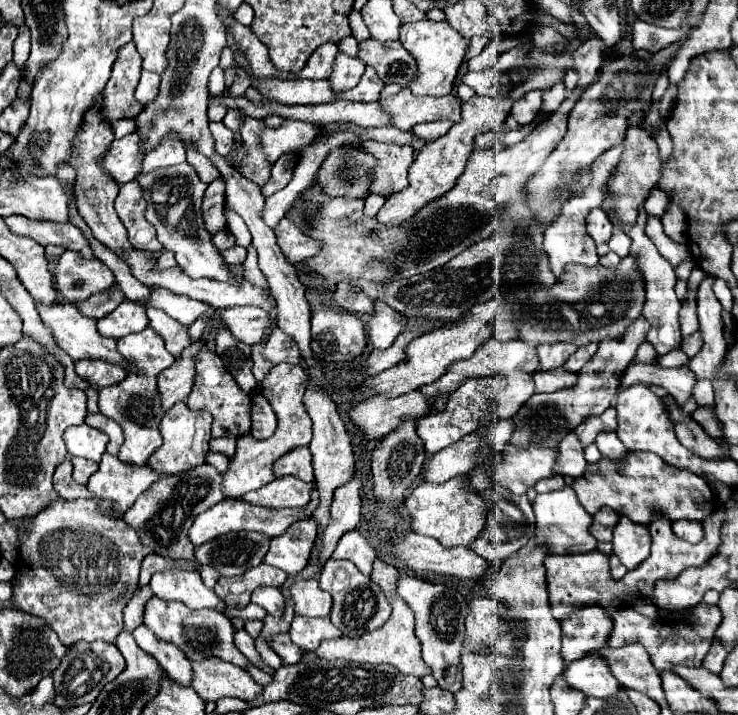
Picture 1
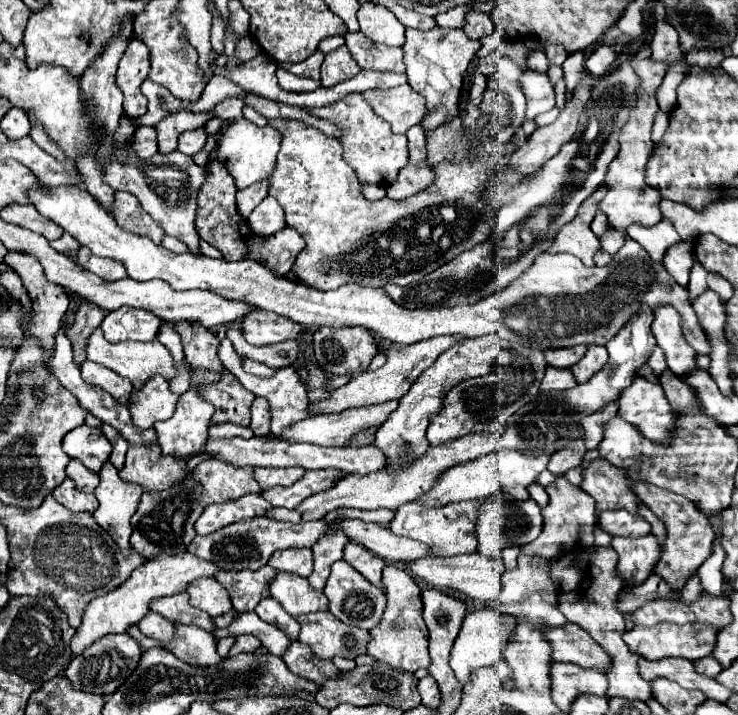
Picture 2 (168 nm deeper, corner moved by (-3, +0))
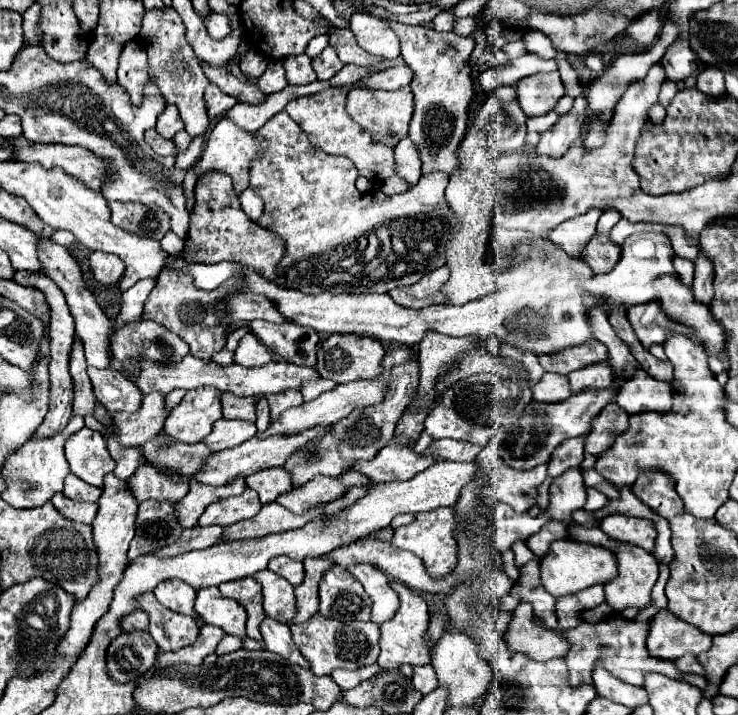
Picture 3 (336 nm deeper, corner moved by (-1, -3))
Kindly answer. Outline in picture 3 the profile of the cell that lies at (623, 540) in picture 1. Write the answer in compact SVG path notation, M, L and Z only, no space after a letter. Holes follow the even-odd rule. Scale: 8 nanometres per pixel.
M571 524L569 526L569 536L573 540L579 540L579 542L589 542L589 544L599 544L599 546L605 546L609 550L613 550L619 558L619 576L609 582L605 586L605 598L607 598L607 604L615 610L615 612L623 612L627 608L635 608L635 610L643 610L651 604L651 590L659 578L659 564L657 560L653 558L651 552L643 550L643 548L637 548L633 544L625 544L625 542L613 542L611 538L605 538L605 534L601 534L601 530L595 526L595 528L587 528L587 526L579 526L579 524Z

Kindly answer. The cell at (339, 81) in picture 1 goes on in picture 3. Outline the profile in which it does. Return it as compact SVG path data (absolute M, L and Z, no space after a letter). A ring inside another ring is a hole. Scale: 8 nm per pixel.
M327 46L317 58L311 60L311 66L317 74L317 80L331 80L343 68L343 62L337 58L335 50Z

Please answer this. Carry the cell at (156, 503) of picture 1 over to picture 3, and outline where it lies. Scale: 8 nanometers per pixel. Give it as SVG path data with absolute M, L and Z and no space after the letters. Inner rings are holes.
M141 502L135 526L137 532L131 540L129 560L175 542L183 530L173 516L171 502Z

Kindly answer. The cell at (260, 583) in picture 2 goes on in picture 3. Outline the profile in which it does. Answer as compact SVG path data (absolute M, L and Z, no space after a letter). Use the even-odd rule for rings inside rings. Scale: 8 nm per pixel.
M241 578L233 582L225 582L219 586L221 594L227 598L237 600L241 606L245 606L249 614L247 622L247 636L261 640L261 622L265 620L265 610L263 610L263 594L261 594L261 584L257 584L253 578Z

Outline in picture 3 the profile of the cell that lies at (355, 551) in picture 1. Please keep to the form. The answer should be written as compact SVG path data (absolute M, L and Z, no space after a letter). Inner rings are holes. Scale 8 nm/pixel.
M371 564L351 566L349 572L363 584L365 592L373 600L371 620L377 622L377 624L391 620L395 616L397 608L399 608L399 596L389 586L389 578L381 570L377 570L375 566L371 566Z

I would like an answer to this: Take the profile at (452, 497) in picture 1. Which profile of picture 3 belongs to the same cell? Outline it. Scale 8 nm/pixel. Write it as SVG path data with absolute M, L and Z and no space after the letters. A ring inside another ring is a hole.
M437 508L431 512L421 512L415 516L413 524L407 524L407 526L401 526L395 530L393 546L409 550L415 556L419 556L425 570L429 572L429 576L437 580L437 578L443 578L445 574L449 574L449 570L453 570L453 566L457 562L457 542L453 538L453 526L455 526L455 518L453 518L451 508Z

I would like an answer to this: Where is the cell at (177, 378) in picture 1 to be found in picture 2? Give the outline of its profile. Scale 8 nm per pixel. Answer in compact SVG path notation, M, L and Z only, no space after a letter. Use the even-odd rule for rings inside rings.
M155 375L155 379L149 379L143 389L131 395L131 399L135 399L135 405L129 405L133 425L149 429L153 423L165 421L175 413L179 395L169 389L165 377Z

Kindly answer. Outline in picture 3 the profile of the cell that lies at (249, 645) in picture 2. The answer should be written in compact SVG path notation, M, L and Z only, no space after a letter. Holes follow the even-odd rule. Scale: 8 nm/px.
M225 636L221 642L219 642L219 646L217 646L217 650L215 650L215 654L217 656L223 656L223 654L231 654L233 650L239 650L241 648L241 638L233 638L233 636Z

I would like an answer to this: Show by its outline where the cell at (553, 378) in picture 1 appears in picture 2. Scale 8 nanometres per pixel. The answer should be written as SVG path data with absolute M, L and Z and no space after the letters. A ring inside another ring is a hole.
M547 367L545 377L541 381L543 391L565 391L575 385L577 385L577 381L575 381L571 369L555 369L555 367Z

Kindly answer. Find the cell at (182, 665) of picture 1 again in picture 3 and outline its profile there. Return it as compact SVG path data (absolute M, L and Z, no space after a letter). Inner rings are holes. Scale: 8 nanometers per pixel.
M133 610L131 614L123 616L121 620L121 628L123 632L131 632L131 630L147 630L149 626L149 616L143 610Z

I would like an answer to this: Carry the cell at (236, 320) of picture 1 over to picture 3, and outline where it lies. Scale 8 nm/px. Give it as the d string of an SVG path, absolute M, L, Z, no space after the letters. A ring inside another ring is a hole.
M253 320L251 332L283 360L299 366L317 364L317 344L319 334L307 326L297 326L293 322L271 324L265 320Z

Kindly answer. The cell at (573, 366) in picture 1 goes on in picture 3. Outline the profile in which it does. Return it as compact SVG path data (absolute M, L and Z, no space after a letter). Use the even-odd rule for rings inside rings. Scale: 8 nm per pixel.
M589 366L585 370L577 370L569 374L573 394L583 392L587 388L609 388L611 384L611 368L609 366Z

